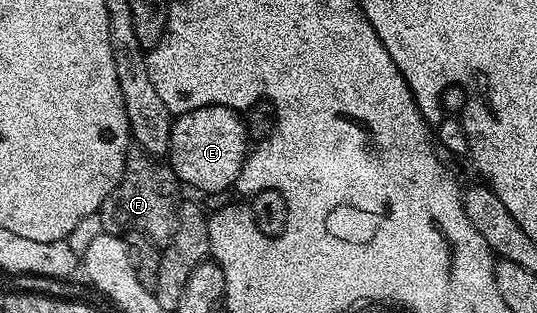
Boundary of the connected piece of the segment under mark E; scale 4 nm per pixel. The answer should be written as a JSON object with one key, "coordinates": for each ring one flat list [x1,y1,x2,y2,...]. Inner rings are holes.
{"coordinates":[[203,106,190,112,180,113,174,119,167,163,186,189,194,188,195,191,201,192,200,194,229,192,232,184,241,180,245,158,250,151,251,139,246,132,246,121,238,109,227,106]]}

